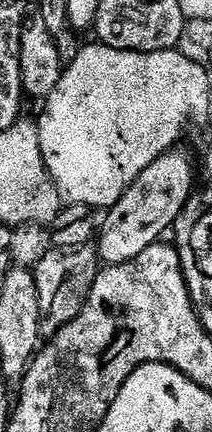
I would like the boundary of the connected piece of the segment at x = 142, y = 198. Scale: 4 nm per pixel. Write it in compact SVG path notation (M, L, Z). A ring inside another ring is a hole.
M174 148L146 167L117 203L104 213L105 218L103 222L100 221L97 234L99 244L95 246L96 255L104 265L131 261L137 254L158 243L162 237L159 235L174 225L195 189L193 166L188 156L180 150Z

